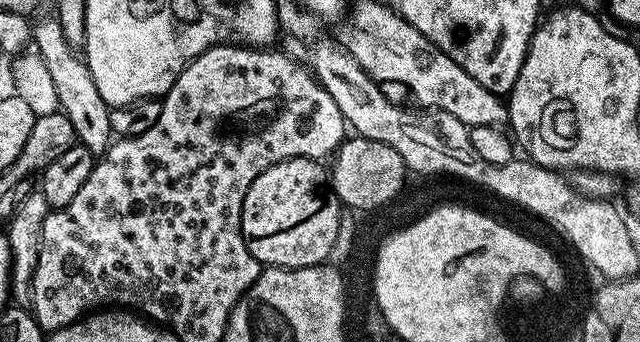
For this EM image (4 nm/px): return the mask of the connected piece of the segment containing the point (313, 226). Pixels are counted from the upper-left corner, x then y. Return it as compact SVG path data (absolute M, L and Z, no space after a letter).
M293 157L268 167L268 171L264 171L248 187L242 204L242 234L248 251L263 266L299 269L321 265L332 251L344 213L338 197L330 187L327 170L322 170L318 165L321 164L309 157Z

